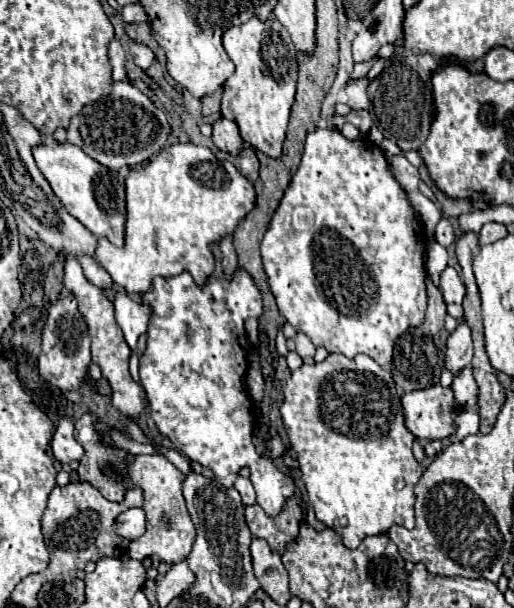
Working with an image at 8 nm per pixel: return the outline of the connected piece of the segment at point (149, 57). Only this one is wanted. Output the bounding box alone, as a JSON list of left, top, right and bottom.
[129,40,155,70]

